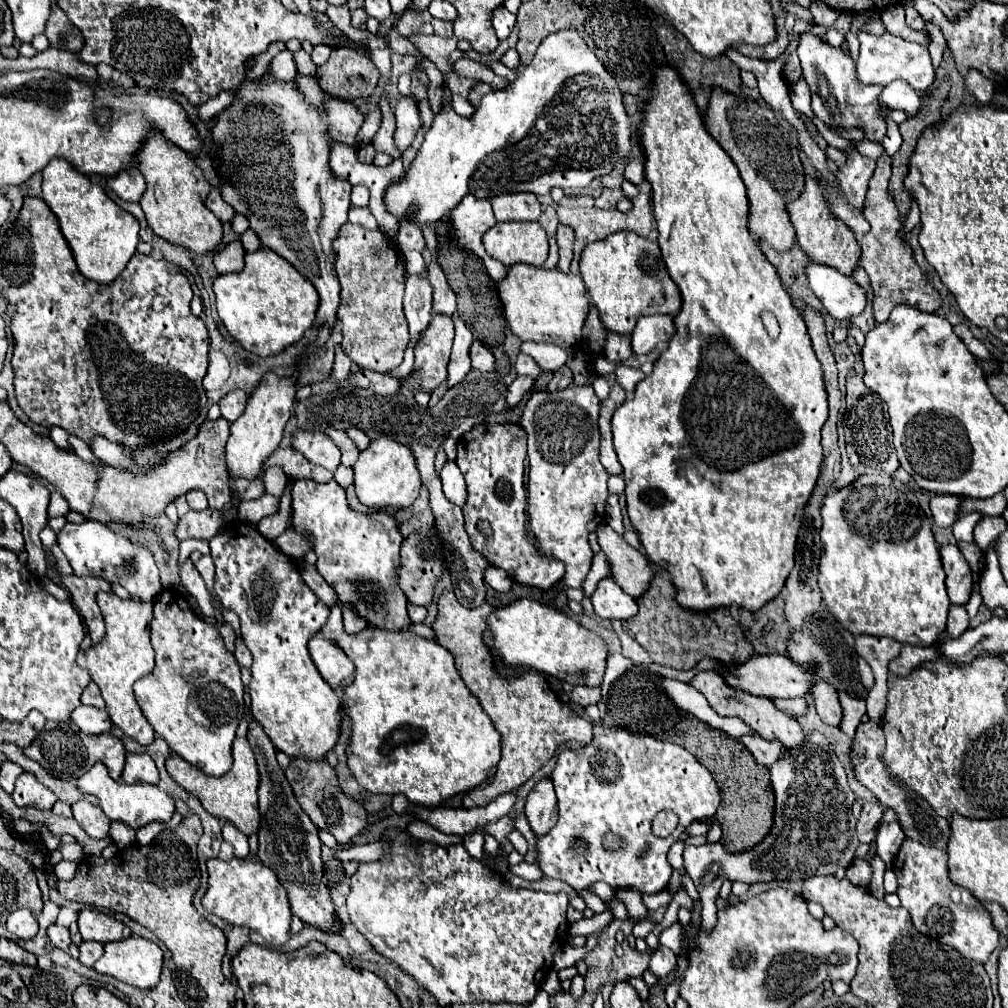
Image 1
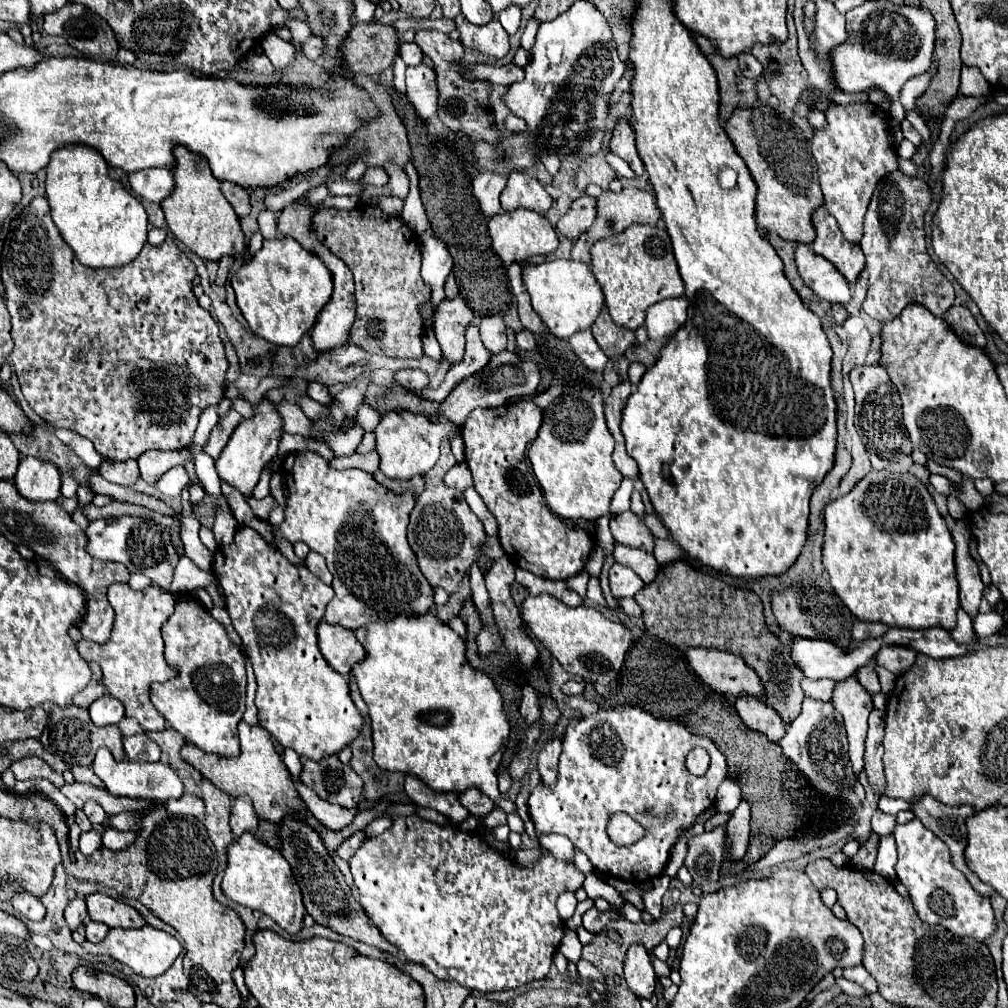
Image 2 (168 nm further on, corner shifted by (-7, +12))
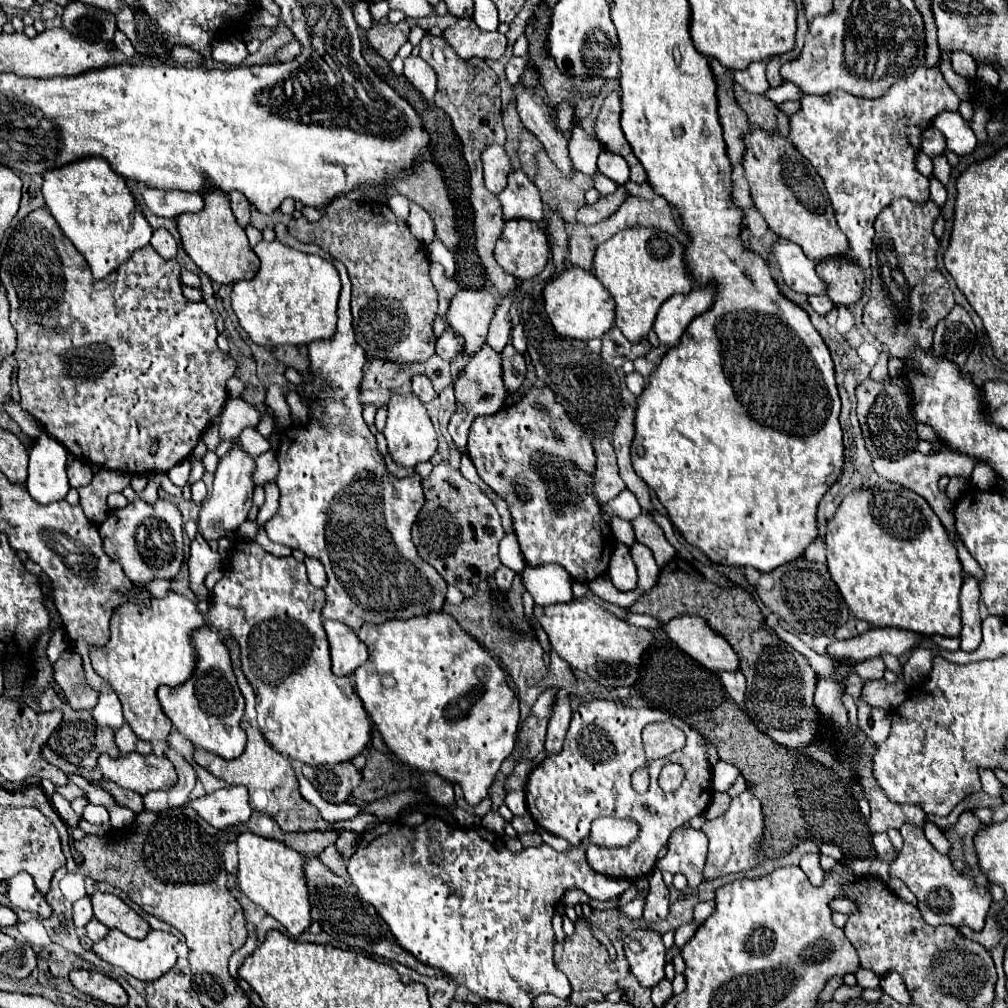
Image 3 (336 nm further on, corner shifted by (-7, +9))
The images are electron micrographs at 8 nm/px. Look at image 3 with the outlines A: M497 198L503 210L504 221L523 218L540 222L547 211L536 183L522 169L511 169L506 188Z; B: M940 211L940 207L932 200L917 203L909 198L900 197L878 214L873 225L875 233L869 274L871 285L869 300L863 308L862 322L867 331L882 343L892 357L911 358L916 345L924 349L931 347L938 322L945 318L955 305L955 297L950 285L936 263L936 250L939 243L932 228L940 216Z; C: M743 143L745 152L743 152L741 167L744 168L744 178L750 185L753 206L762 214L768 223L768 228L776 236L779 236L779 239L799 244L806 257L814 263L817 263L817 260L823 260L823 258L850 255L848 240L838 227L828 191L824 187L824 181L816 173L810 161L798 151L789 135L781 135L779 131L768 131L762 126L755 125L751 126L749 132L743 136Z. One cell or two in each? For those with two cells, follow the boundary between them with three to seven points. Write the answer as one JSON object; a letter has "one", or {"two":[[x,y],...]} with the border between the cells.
{"A":"one","B":"one","C":"one"}

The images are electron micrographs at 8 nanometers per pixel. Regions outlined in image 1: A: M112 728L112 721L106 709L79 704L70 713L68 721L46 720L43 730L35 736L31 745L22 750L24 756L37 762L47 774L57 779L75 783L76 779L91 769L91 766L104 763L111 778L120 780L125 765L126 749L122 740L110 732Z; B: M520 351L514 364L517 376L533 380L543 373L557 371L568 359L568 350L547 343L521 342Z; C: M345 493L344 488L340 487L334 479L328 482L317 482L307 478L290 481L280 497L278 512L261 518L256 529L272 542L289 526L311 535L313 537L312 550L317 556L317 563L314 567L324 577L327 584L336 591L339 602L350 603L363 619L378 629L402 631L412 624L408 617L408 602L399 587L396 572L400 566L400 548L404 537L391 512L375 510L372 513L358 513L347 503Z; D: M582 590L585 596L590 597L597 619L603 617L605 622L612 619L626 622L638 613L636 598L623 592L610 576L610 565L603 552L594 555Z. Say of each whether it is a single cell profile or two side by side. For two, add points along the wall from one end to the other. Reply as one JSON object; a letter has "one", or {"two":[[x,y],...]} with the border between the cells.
{"A":{"two":[[70,719],[85,734],[94,735],[106,731],[109,732]]},"B":{"two":[[521,352],[528,354],[545,372]]},"C":{"two":[[293,481],[290,491],[292,525]]},"D":{"two":[[609,576],[605,576],[596,585],[590,598]]}}

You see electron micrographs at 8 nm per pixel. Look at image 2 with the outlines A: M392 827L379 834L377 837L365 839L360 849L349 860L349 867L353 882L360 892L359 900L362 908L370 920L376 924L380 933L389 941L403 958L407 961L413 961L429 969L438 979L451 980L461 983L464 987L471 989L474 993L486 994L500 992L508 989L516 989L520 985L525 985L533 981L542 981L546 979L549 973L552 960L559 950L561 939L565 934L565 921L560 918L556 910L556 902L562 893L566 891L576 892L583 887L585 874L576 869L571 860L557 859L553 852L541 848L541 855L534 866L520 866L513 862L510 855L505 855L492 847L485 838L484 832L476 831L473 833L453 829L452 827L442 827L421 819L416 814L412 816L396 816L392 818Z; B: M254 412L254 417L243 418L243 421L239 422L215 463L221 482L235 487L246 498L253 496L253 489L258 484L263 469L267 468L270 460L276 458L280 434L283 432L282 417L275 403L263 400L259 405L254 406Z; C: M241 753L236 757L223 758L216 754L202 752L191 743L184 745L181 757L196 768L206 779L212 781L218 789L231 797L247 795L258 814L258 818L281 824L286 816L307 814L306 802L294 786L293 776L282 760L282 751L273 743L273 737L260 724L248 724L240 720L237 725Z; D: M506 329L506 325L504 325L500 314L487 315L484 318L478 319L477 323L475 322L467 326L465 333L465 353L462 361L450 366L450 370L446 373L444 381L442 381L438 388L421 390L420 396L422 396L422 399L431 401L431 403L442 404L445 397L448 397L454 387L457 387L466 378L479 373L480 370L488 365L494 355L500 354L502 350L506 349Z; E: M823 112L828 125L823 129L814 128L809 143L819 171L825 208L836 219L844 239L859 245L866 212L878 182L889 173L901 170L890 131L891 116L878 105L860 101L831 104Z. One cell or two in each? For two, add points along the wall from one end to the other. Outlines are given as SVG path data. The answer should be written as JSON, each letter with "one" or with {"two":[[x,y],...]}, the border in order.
{"A":"one","B":"one","C":"one","D":{"two":[[477,322],[481,341],[492,356]]},"E":"one"}

